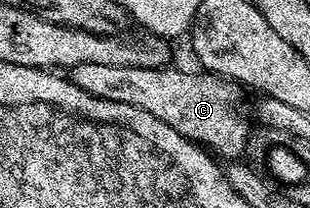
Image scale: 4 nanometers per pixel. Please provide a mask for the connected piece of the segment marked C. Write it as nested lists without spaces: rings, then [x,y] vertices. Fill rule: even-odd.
[[[79,64],[78,66],[70,66],[67,70],[67,77],[69,81],[74,82],[79,88],[83,88],[83,92],[91,92],[91,96],[99,96],[100,98],[106,98],[107,100],[115,100],[119,104],[131,104],[135,108],[143,108],[143,112],[151,112],[151,116],[155,116],[155,120],[163,120],[163,124],[167,124],[171,128],[175,128],[175,132],[179,132],[183,137],[189,139],[191,142],[196,142],[198,146],[212,152],[218,159],[224,160],[224,158],[233,158],[229,160],[237,160],[241,153],[245,150],[245,145],[249,142],[249,122],[250,119],[247,117],[245,119],[245,114],[241,111],[241,93],[243,93],[242,87],[236,82],[232,82],[230,78],[221,78],[217,74],[211,74],[208,72],[196,72],[197,74],[192,74],[189,70],[173,70],[174,68],[131,68],[130,66],[120,66],[119,64]]]

